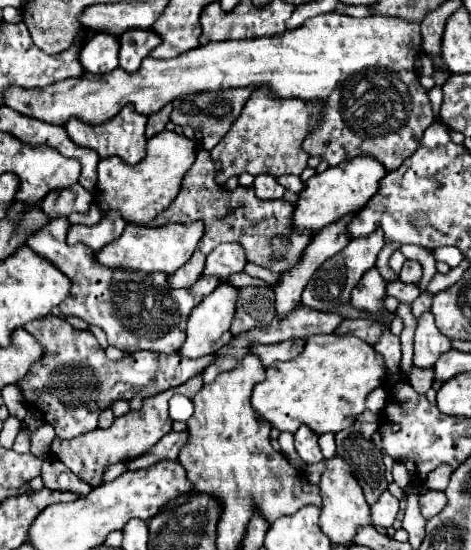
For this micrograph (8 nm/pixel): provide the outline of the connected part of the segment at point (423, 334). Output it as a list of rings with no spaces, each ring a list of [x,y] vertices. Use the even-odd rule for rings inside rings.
[[[425,312],[417,320],[417,332],[415,332],[415,354],[413,354],[413,366],[415,368],[431,368],[435,360],[451,348],[451,340],[439,332],[439,328],[433,322],[433,314]]]

